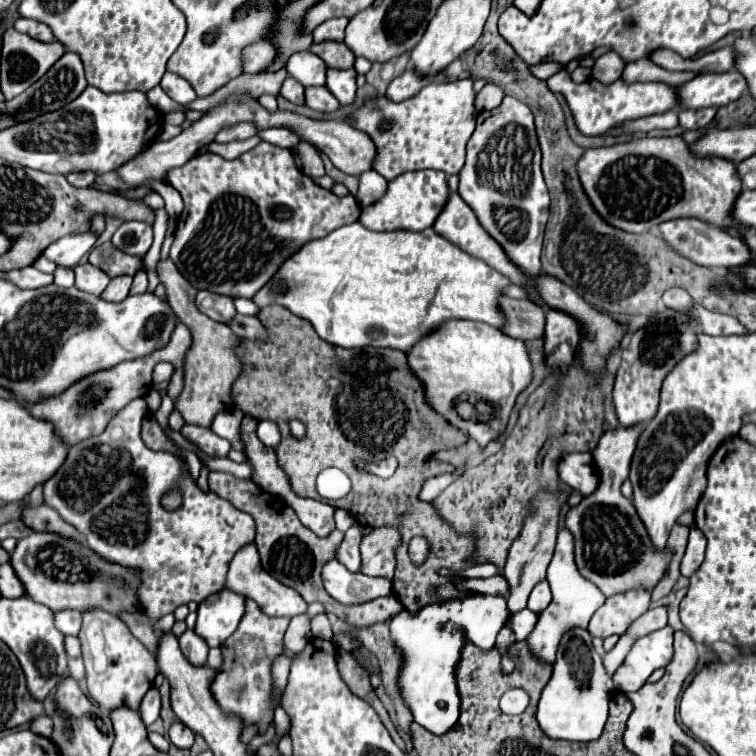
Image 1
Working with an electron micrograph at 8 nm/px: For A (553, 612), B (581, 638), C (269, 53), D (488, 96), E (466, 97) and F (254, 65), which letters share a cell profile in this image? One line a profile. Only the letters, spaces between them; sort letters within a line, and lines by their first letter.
A
B
C F
D
E

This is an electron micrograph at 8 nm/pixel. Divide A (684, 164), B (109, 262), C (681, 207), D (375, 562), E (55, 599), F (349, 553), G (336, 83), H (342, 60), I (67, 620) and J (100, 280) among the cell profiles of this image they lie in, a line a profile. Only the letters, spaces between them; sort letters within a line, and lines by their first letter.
A C
B
D
E
F
G
H
I
J

